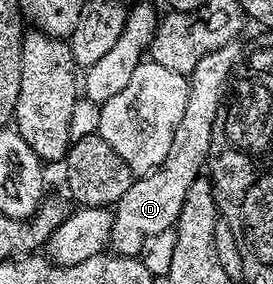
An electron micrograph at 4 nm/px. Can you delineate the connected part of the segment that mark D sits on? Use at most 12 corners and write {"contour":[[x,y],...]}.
{"contour":[[239,45],[198,60],[158,169],[112,215],[111,249],[143,255],[205,173]]}

